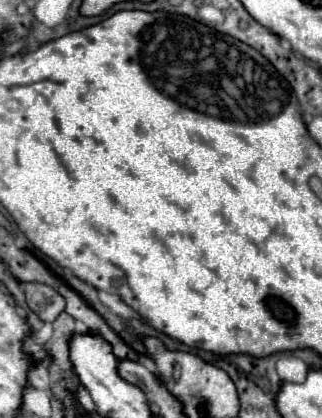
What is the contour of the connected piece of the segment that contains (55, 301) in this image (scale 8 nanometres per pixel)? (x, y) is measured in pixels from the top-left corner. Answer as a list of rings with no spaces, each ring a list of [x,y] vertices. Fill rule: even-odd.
[[[21,283],[21,287],[27,295],[27,305],[43,321],[53,321],[65,309],[65,299],[57,289],[41,283]]]

